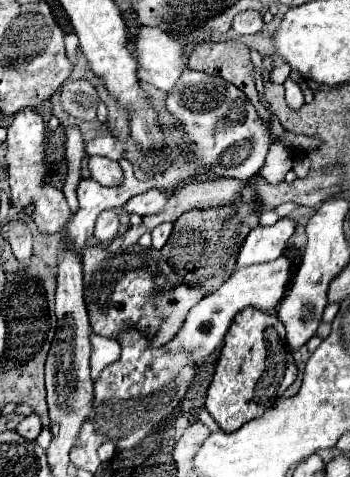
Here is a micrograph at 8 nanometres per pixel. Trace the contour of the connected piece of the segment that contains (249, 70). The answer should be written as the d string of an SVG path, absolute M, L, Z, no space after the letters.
M239 40L227 42L201 42L189 54L189 70L199 70L205 74L217 74L231 84L239 86L253 106L259 110L259 116L269 122L269 112L259 104L259 94L253 78L253 62L249 56L249 46Z

